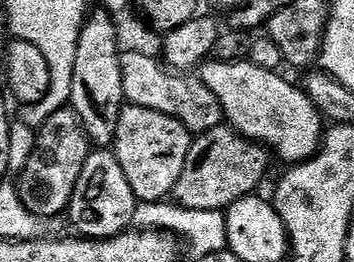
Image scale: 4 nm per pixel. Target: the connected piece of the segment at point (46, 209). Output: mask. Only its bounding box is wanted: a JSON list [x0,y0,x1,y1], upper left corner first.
[17,106,93,218]

